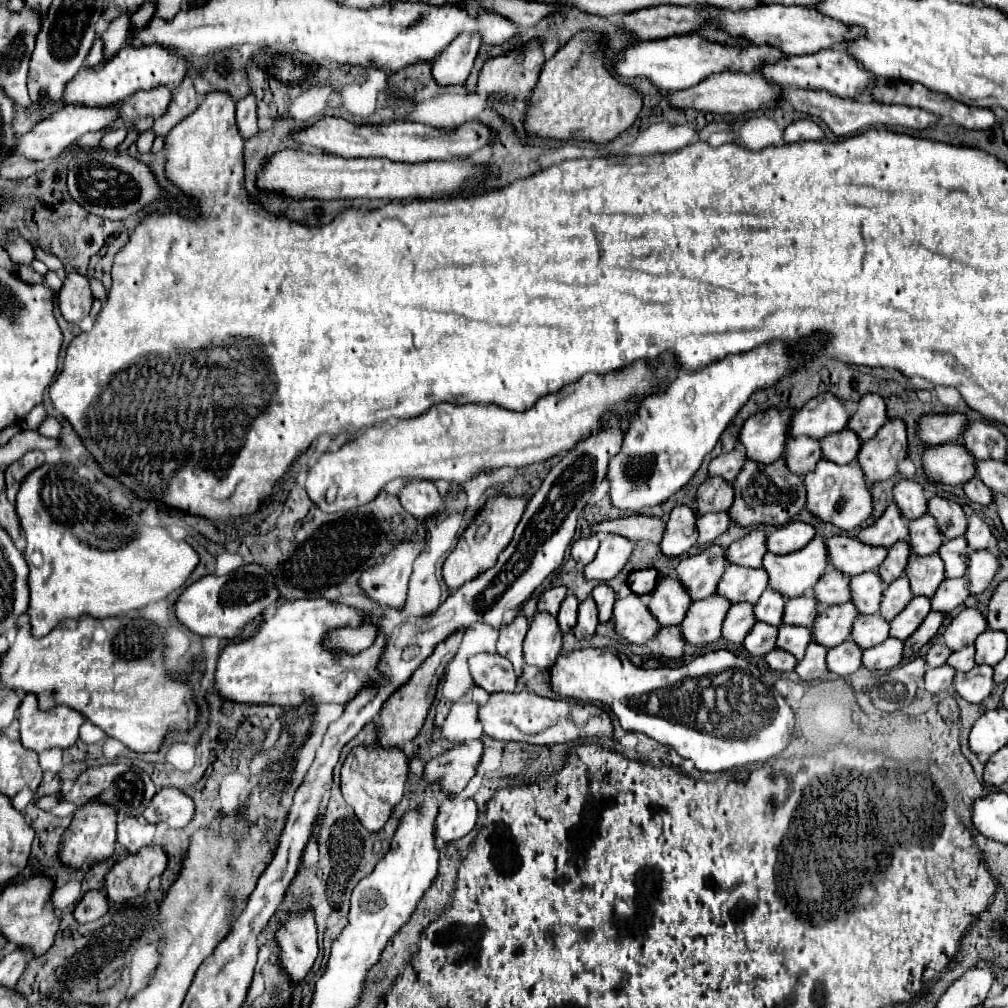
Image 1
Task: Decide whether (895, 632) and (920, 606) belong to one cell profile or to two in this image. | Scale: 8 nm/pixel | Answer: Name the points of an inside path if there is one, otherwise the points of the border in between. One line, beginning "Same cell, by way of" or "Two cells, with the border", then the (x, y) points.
Same cell, by way of (910, 610)

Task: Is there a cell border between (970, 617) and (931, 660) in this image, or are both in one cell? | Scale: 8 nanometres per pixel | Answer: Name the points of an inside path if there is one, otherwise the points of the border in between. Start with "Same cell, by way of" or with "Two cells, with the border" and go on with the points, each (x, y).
Two cells, with the border (939, 637), (952, 652)

